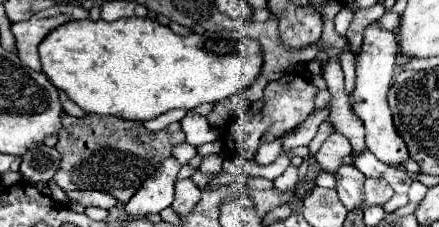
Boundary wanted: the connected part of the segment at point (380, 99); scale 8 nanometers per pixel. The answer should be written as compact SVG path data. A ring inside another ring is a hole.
M373 22L371 26L367 26L367 30L363 34L363 46L355 58L355 90L353 90L353 110L365 126L367 148L381 162L385 162L389 166L399 166L405 160L409 160L407 144L393 124L393 116L391 116L389 102L387 102L389 84L391 84L391 78L395 72L395 54L397 54L395 34L391 30L381 28L379 22Z

